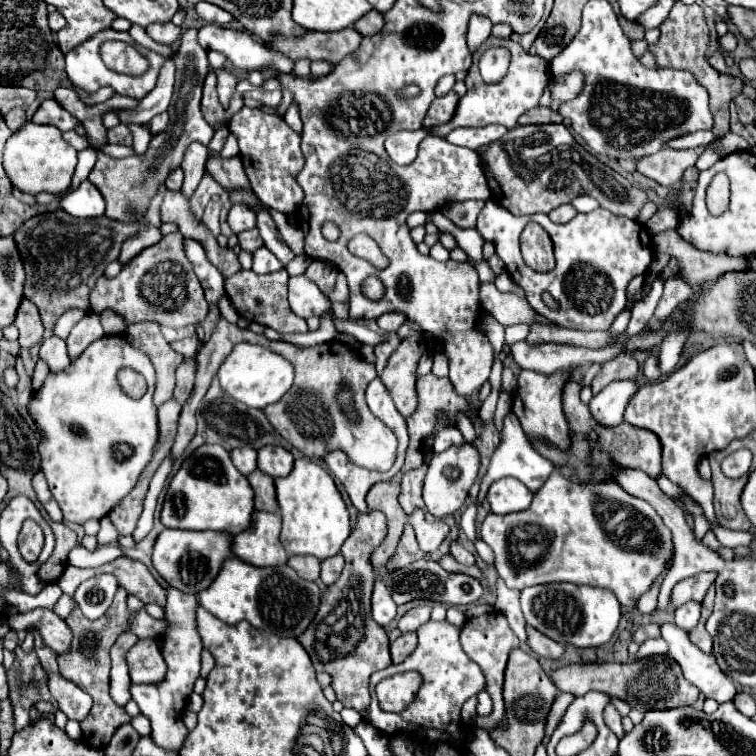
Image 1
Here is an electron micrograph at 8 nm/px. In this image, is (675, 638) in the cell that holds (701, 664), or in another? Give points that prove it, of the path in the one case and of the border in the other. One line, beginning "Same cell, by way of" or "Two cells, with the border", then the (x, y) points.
Same cell, by way of (688, 650)

